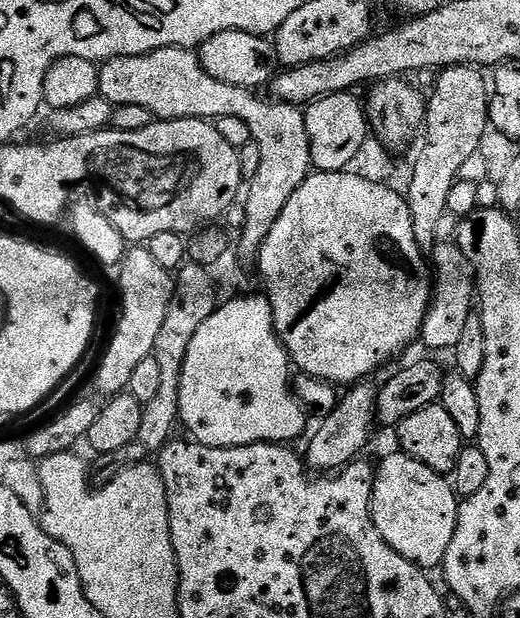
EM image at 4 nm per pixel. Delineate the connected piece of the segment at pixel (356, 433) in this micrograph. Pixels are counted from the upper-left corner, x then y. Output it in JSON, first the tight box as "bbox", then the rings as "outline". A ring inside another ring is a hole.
{"bbox":[305,381,379,473],"outline":[[[360,381],[350,388],[348,395],[340,398],[339,404],[326,412],[315,432],[310,432],[311,440],[305,450],[305,462],[312,472],[334,473],[349,463],[356,462],[371,439],[371,426],[376,426],[375,398],[379,396],[379,387],[371,381]]]}

